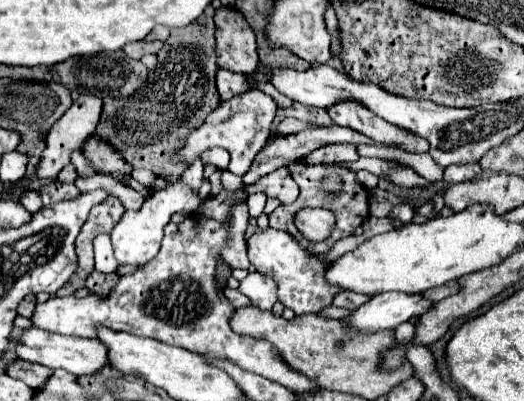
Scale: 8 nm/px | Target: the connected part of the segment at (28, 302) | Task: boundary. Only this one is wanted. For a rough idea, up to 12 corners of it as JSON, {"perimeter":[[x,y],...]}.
{"perimeter":[[26,295],[18,305],[18,315],[32,317],[36,297]]}

